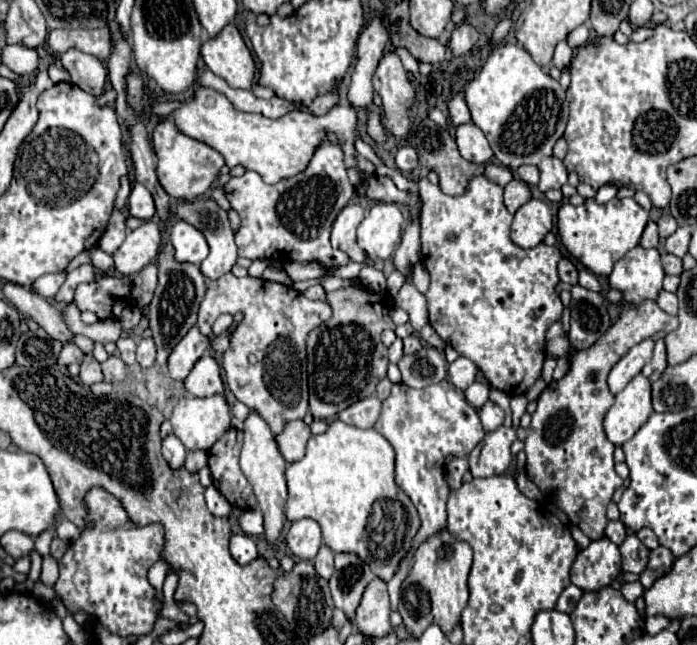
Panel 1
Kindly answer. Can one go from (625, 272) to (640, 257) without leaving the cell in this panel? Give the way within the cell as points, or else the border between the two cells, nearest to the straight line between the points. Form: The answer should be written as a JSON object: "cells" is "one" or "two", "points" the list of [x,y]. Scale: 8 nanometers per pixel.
{"cells":"one","points":[[621,270],[628,257]]}

